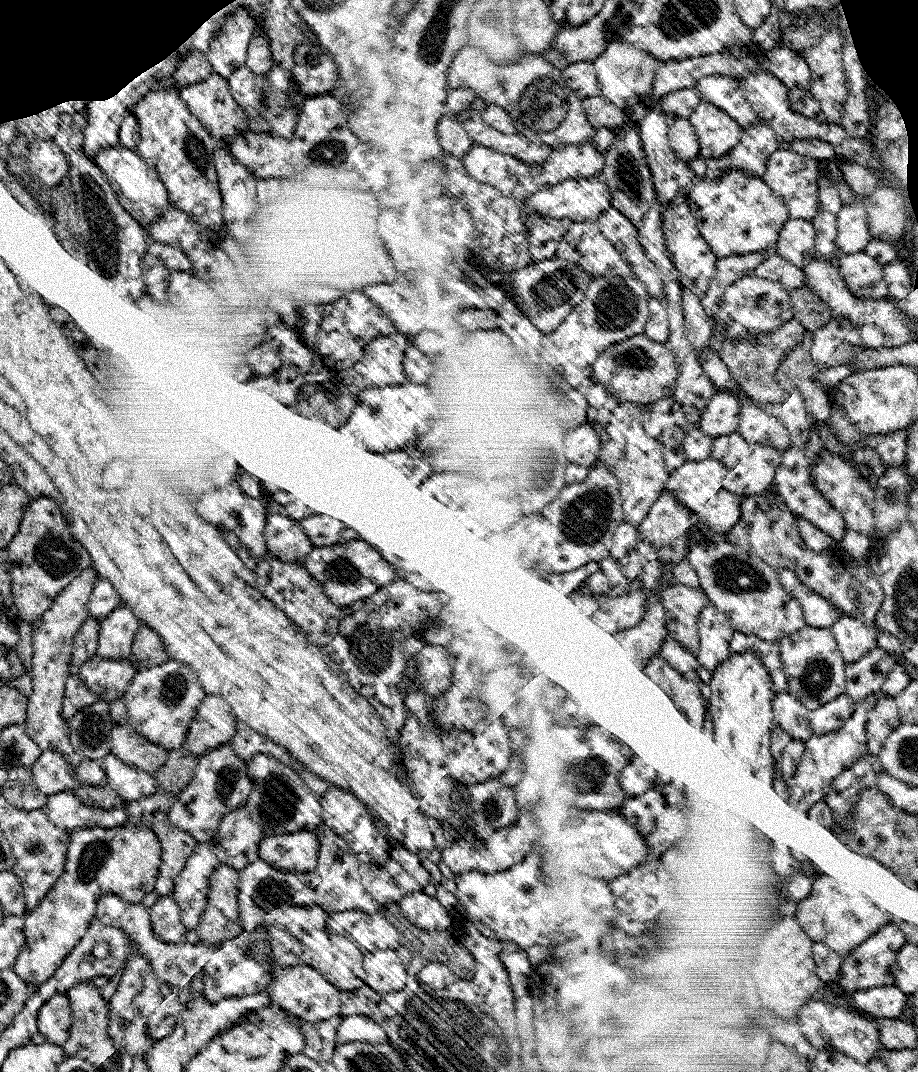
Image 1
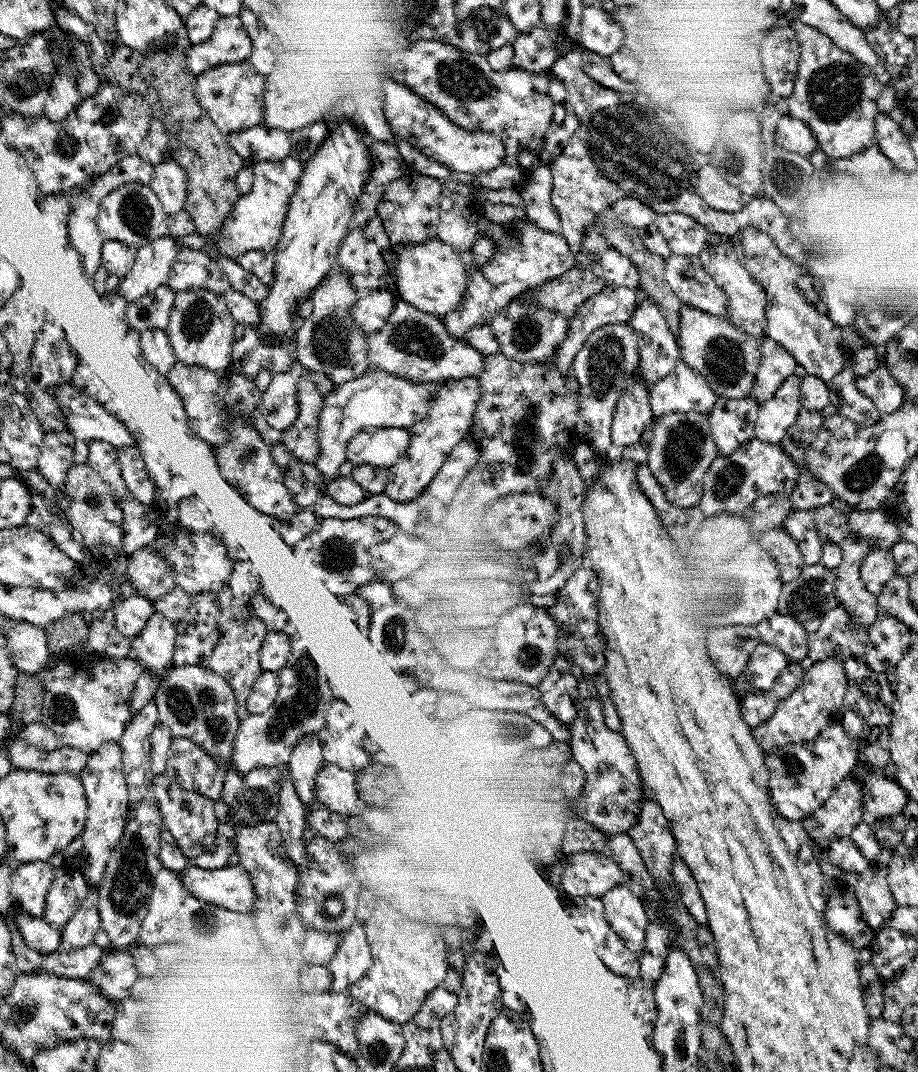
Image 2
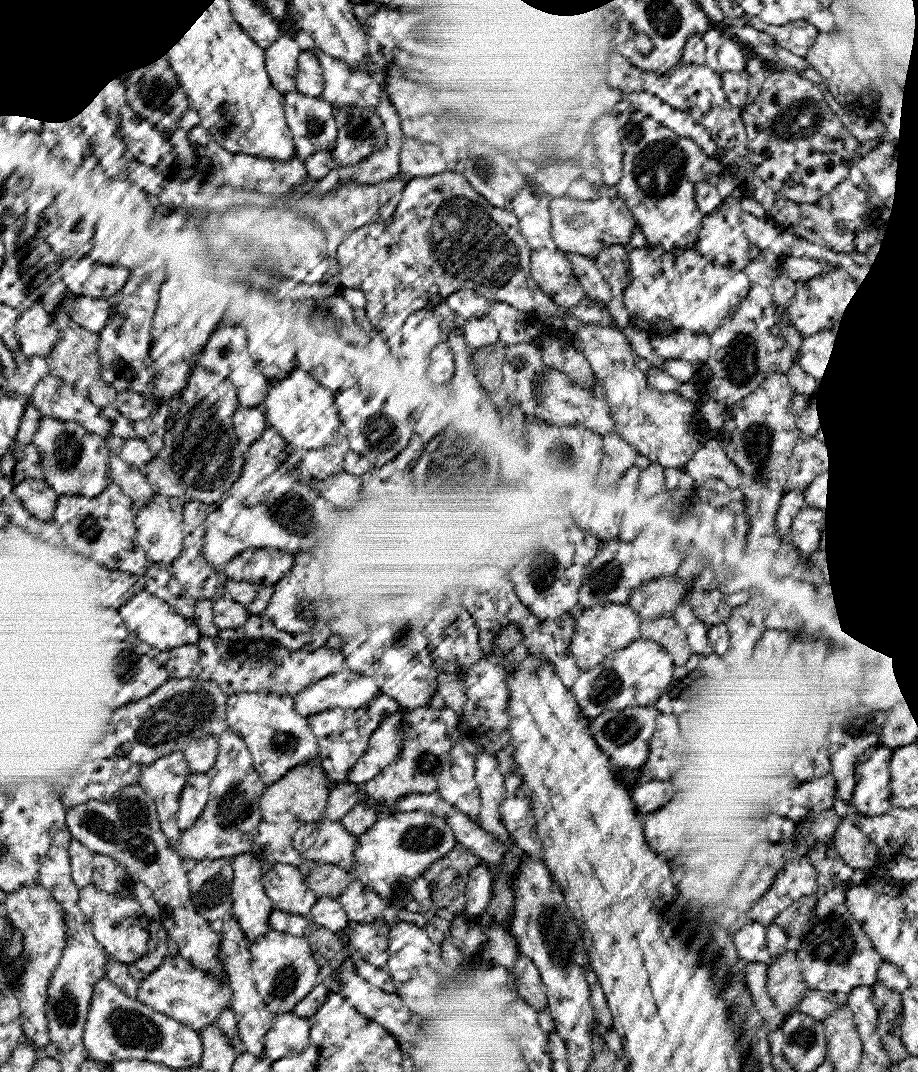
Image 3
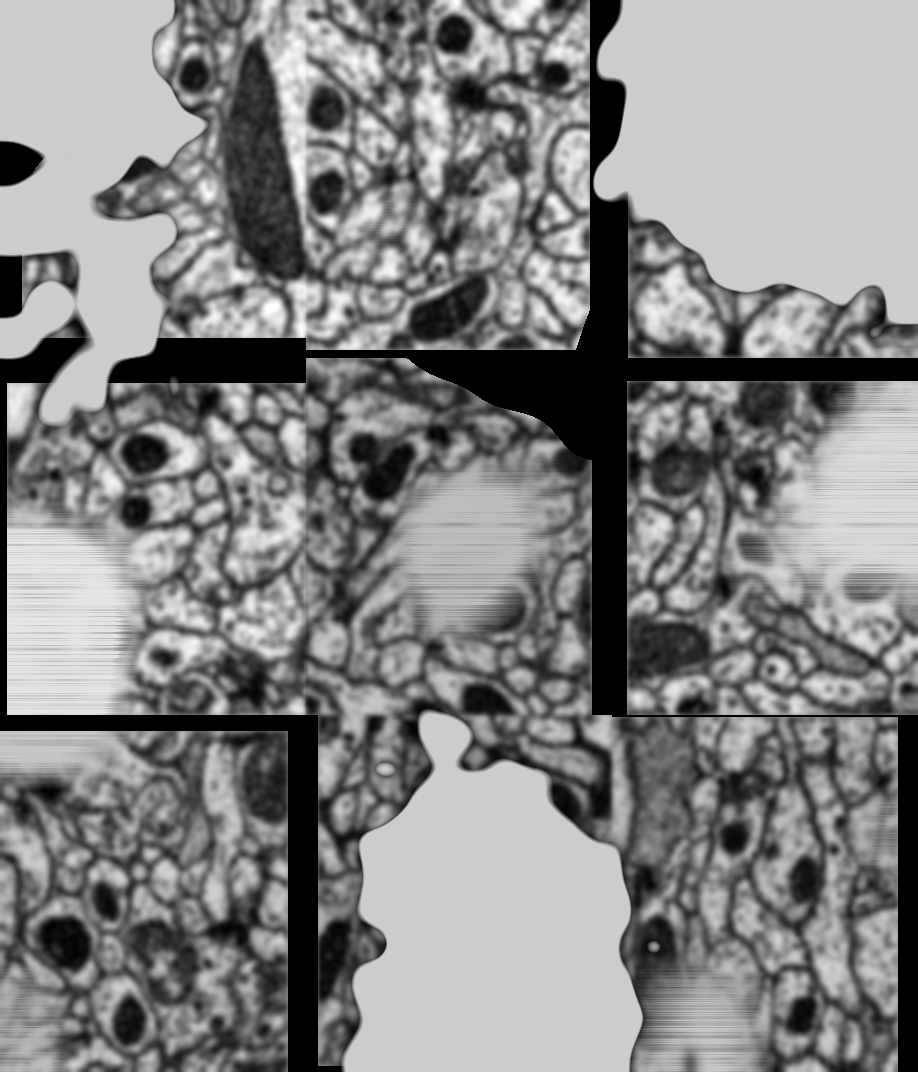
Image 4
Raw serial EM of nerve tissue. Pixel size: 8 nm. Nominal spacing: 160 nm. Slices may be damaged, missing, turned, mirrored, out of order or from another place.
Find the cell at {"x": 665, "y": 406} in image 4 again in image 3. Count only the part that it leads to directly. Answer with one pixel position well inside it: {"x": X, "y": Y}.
{"x": 252, "y": 905}

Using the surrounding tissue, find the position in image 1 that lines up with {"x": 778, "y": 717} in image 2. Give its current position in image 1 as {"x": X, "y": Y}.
{"x": 85, "y": 596}

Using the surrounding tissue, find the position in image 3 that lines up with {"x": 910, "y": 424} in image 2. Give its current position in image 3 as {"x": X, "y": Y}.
{"x": 762, "y": 495}

